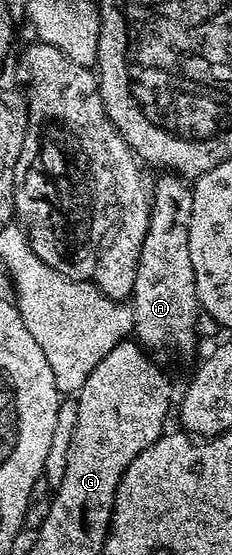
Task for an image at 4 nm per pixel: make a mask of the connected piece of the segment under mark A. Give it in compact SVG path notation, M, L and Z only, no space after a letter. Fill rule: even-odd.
M167 172L151 186L151 216L147 240L139 256L131 295L133 334L146 351L170 350L189 354L197 342L197 321L203 318L191 268L189 225L193 215L193 187L186 179Z

